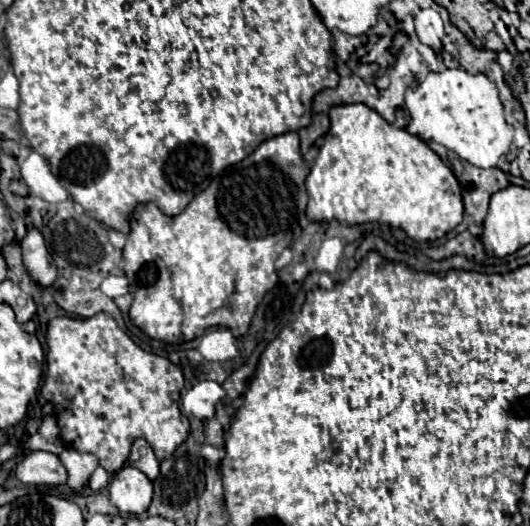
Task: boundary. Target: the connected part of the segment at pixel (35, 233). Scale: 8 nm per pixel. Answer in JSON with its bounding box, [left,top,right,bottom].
[21,224,57,286]

